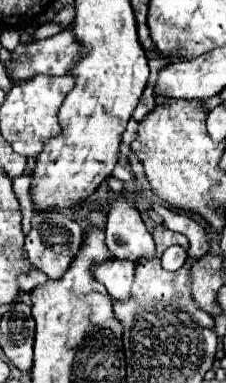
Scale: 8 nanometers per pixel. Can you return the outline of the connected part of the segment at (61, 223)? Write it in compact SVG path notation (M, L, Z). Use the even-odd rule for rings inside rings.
M48 210L48 212L36 212L34 214L32 230L26 236L24 248L30 256L32 266L42 270L50 280L54 280L54 278L64 276L64 272L68 270L68 264L72 264L72 256L76 256L82 242L84 242L82 228L74 220L66 218L58 210Z

